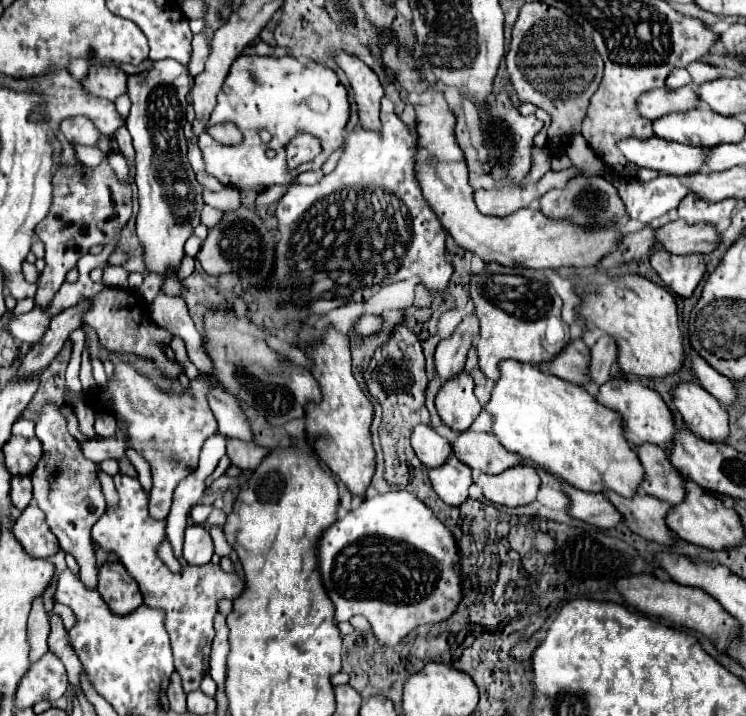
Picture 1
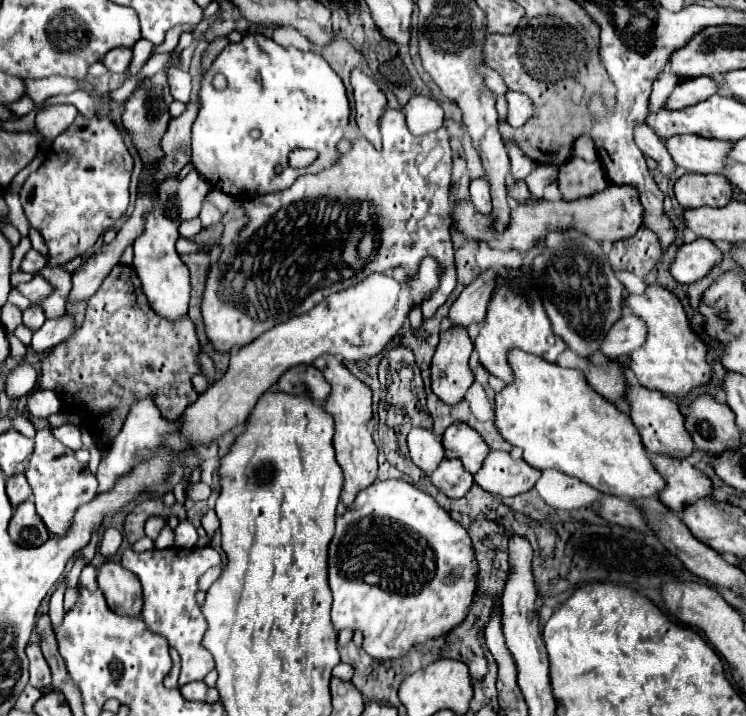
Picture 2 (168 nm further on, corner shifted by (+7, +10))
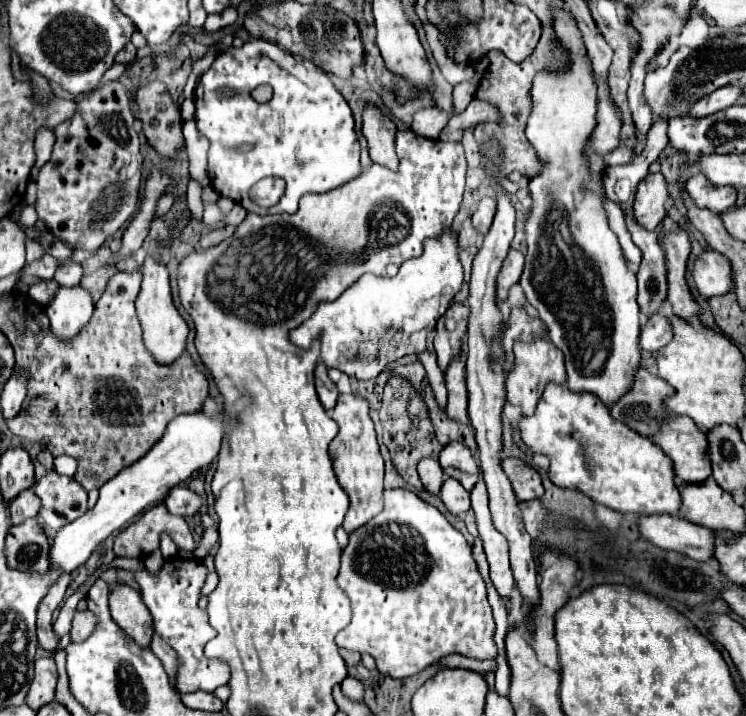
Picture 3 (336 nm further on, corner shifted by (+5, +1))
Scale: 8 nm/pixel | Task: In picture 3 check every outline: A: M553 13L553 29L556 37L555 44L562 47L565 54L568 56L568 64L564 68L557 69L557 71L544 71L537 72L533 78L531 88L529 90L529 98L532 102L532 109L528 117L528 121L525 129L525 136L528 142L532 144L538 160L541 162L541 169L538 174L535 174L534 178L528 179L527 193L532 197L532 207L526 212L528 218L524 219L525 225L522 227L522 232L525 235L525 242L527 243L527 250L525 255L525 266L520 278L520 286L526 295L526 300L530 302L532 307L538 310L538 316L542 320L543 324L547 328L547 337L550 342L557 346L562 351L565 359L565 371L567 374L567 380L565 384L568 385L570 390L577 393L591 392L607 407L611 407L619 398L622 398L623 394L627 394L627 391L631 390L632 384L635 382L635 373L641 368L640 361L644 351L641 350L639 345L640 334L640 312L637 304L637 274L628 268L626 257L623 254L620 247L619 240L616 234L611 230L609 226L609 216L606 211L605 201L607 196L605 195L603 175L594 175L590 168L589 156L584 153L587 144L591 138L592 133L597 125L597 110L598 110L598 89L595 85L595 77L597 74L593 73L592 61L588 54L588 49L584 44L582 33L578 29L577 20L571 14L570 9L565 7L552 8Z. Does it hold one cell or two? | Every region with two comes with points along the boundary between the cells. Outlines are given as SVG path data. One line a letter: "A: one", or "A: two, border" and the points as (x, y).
A: one

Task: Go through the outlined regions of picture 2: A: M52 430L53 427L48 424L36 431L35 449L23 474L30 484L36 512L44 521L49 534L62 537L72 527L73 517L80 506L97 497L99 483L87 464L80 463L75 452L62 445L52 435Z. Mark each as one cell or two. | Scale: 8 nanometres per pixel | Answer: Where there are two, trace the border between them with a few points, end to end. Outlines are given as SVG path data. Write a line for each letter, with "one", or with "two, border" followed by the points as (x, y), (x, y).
A: one

